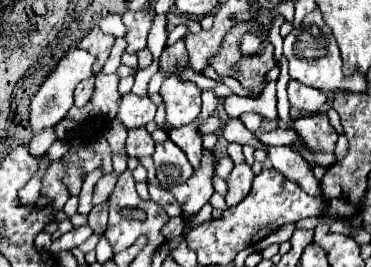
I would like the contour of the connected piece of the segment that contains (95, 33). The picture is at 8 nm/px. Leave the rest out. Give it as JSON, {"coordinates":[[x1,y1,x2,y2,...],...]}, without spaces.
{"coordinates":[[94,27,82,41,80,41,80,49,92,53,96,57,96,63,94,63,94,73,98,73,98,69,106,63,108,55,110,55,110,49,114,45,114,37,112,35,104,35,98,27]]}

